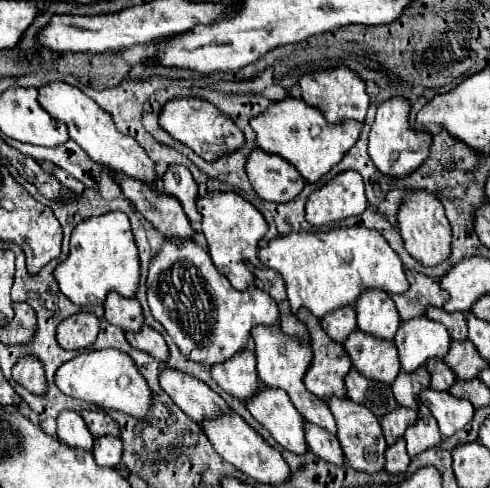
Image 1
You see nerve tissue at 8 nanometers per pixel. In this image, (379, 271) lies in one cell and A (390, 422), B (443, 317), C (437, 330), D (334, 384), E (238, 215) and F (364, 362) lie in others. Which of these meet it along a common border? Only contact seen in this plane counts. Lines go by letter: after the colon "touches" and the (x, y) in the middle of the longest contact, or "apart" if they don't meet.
A: apart
B: apart
C: apart
D: touches (309, 313)
E: touches (259, 259)
F: apart

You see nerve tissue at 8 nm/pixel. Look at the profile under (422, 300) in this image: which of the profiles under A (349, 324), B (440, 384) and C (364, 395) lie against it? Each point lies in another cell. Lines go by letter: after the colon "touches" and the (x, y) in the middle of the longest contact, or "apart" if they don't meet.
A: apart
B: apart
C: apart

